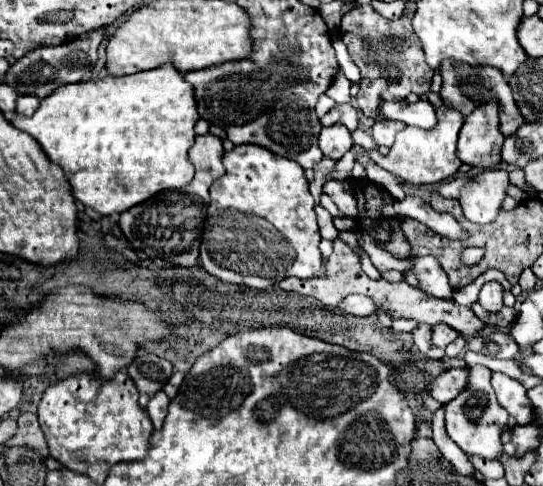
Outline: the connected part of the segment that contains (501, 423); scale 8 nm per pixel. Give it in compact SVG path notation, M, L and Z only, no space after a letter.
M474 365L468 369L470 369L468 387L462 391L462 395L446 403L446 431L448 431L448 437L464 453L478 455L488 461L498 461L504 453L500 435L502 435L502 429L508 425L508 411L504 411L504 407L500 407L500 403L496 401L496 395L490 385L492 371L484 365Z

